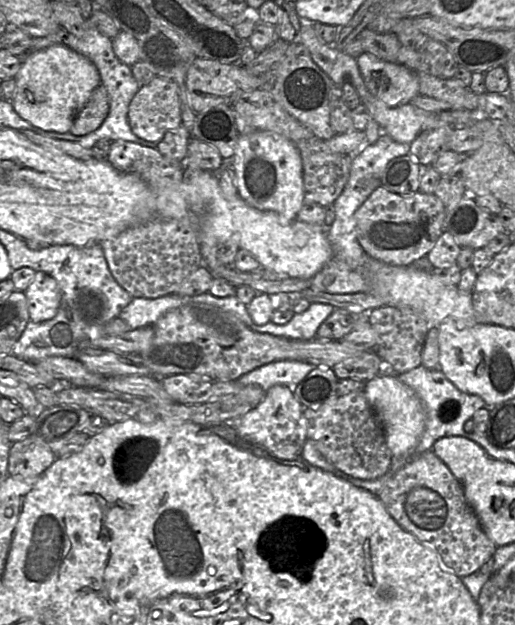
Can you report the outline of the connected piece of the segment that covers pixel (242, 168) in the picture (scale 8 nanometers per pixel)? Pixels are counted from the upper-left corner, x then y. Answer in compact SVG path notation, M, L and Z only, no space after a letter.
M266 130L239 135L231 166L236 174L239 197L249 206L261 211L276 212L290 221L297 219L304 204L303 164L299 149L291 140Z

